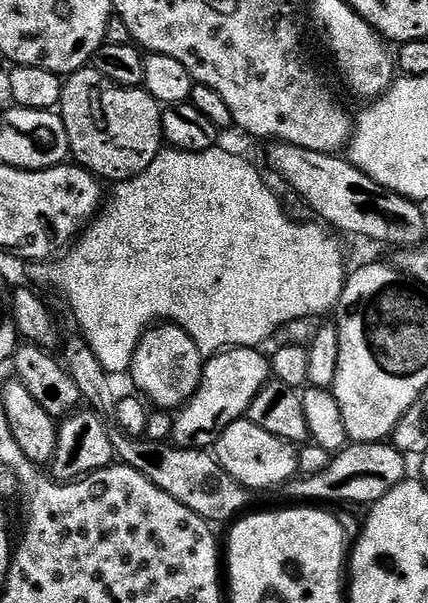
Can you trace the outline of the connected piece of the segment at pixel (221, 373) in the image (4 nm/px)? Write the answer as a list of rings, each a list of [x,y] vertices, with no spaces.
[[[230,347],[212,355],[204,363],[199,388],[174,417],[171,437],[174,445],[182,449],[210,449],[216,445],[218,434],[231,423],[240,421],[248,413],[255,396],[268,385],[271,378],[270,359],[267,356],[264,357],[261,352],[260,349],[254,347]]]

